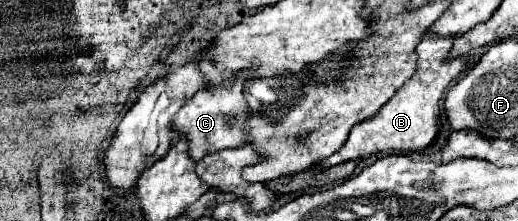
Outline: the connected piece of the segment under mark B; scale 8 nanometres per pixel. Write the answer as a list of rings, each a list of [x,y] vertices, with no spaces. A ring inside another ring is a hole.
[[[426,34],[422,42],[416,46],[416,72],[408,78],[402,88],[396,90],[396,96],[384,104],[384,108],[368,122],[352,128],[346,144],[334,152],[330,158],[318,162],[314,168],[330,168],[342,162],[360,160],[370,154],[386,152],[386,150],[404,150],[418,152],[424,150],[438,134],[438,116],[440,116],[440,98],[450,82],[466,70],[466,58],[448,58],[454,38],[442,38],[434,34]]]

